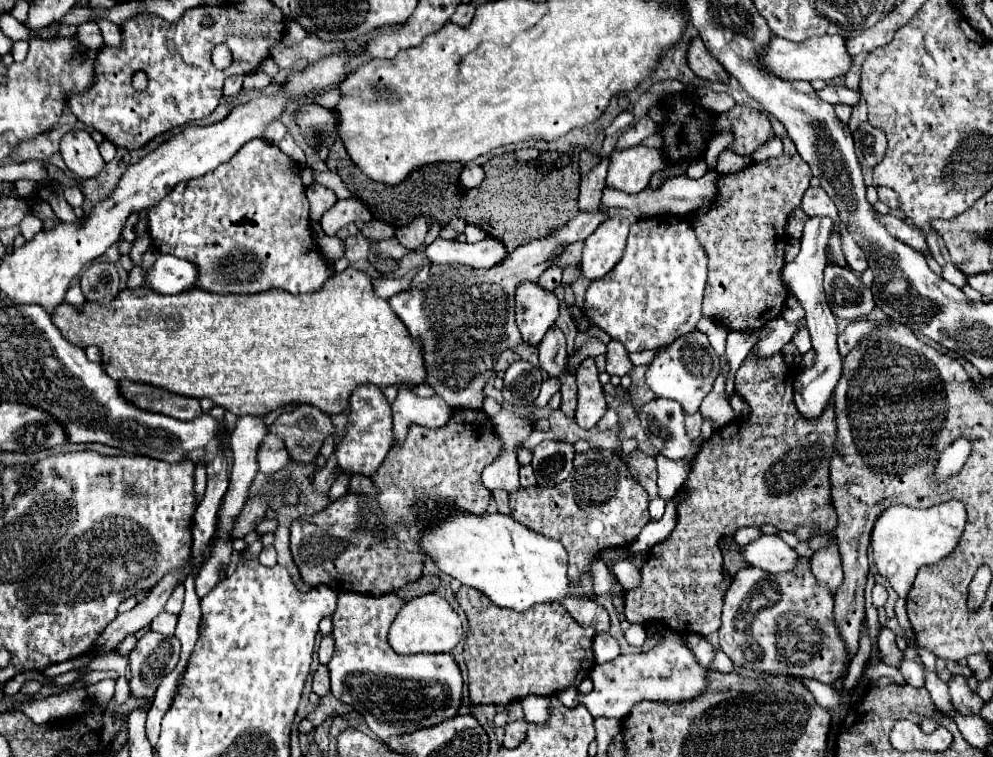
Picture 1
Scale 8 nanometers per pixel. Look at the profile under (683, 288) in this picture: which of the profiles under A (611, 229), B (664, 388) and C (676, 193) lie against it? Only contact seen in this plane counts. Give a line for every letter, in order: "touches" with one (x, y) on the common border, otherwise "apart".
A: touches (619, 259)
B: touches (678, 338)
C: touches (664, 213)

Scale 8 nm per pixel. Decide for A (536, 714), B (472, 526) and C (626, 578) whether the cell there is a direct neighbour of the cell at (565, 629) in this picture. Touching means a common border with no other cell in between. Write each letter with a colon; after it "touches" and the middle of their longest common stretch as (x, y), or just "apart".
A: touches (534, 694)
B: touches (505, 607)
C: apart

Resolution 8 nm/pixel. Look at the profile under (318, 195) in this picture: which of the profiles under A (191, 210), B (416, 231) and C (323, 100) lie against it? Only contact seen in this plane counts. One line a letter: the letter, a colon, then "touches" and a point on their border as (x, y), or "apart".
A: touches (308, 203)
B: apart
C: apart

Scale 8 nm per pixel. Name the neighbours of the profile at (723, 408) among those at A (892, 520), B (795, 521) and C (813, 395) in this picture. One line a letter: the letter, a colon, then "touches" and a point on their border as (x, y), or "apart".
A: apart
B: touches (728, 425)
C: apart

